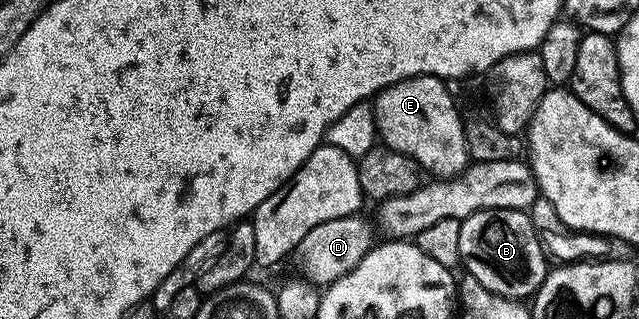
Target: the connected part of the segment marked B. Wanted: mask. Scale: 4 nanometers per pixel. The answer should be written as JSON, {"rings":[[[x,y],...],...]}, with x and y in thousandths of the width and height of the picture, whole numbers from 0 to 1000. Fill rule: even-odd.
{"rings":[[[750,655],[721,696],[718,831],[765,912],[803,944],[836,934],[859,853],[858,796],[844,759],[829,665],[815,655]]]}

